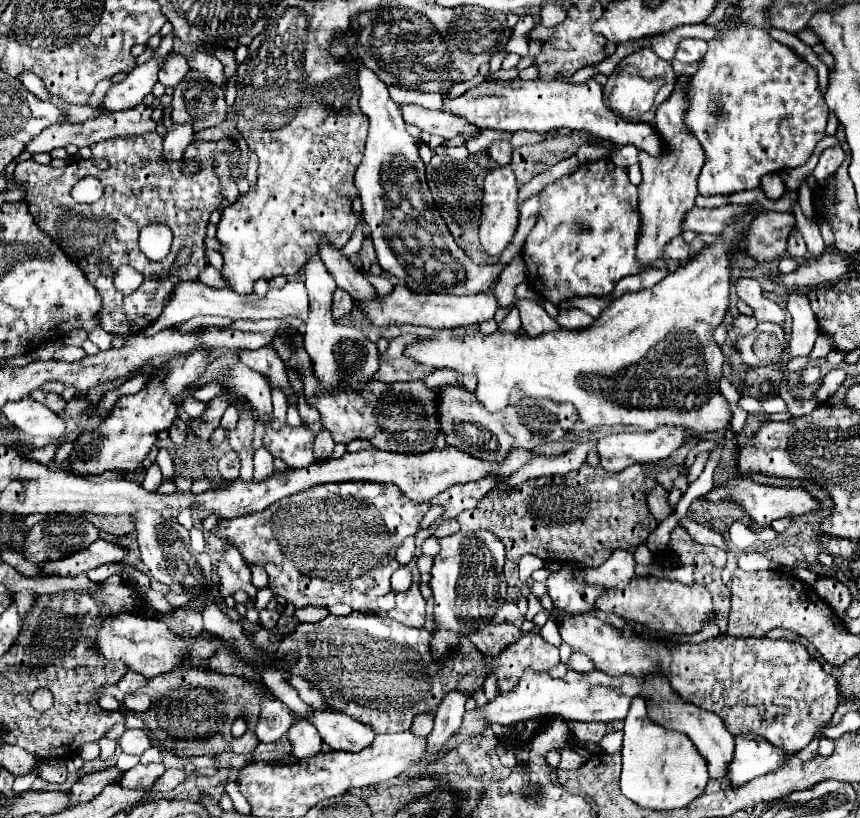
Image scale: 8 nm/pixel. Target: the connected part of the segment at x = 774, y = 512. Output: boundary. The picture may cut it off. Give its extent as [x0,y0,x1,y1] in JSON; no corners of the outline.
[702,477,818,529]

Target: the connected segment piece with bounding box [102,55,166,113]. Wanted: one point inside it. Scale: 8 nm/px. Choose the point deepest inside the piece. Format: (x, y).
(125, 95)

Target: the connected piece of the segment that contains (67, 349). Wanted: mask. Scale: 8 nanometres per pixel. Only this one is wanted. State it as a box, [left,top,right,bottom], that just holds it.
[54,345,86,363]

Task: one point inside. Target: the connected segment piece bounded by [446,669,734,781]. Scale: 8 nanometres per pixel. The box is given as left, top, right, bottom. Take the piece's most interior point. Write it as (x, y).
(592, 696)

